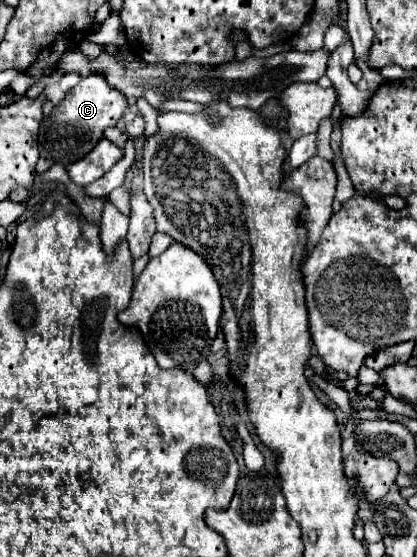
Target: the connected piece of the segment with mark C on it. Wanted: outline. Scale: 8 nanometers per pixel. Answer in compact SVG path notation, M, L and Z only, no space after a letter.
M91 74L83 78L75 88L65 94L59 106L55 106L47 116L43 116L39 126L39 162L35 166L35 172L43 174L53 164L69 166L87 156L103 138L105 128L119 122L125 108L127 98L117 88L109 86L101 74Z

